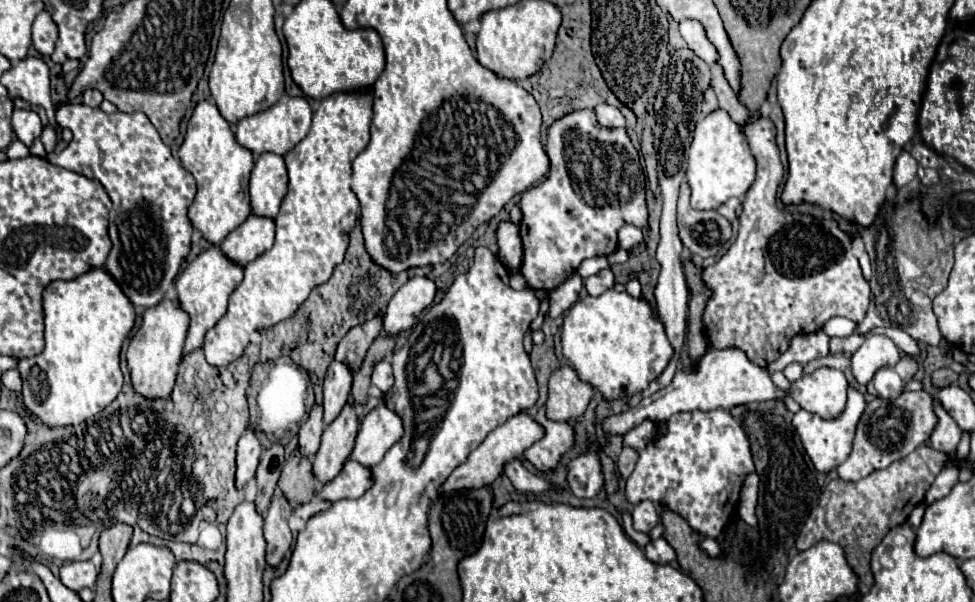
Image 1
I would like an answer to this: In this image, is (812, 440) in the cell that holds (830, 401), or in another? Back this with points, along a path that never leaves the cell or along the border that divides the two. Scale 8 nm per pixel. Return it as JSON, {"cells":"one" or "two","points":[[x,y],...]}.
{"cells":"two","points":[[802,409],[818,414],[821,418],[837,418],[845,409],[848,385]]}

